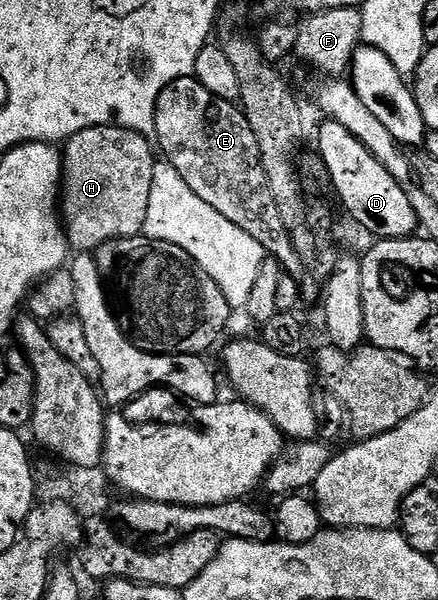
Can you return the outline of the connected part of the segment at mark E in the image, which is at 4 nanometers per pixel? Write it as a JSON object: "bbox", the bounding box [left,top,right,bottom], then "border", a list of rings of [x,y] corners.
{"bbox":[154,75,323,305],"border":[[[189,75],[173,81],[160,93],[156,102],[155,128],[154,137],[160,153],[162,150],[166,162],[179,172],[195,196],[258,240],[266,255],[278,260],[282,271],[299,284],[304,305],[318,303],[323,296],[322,285],[295,251],[272,195],[259,140],[251,124],[247,123],[244,111],[236,103],[208,92],[197,78]]]}

